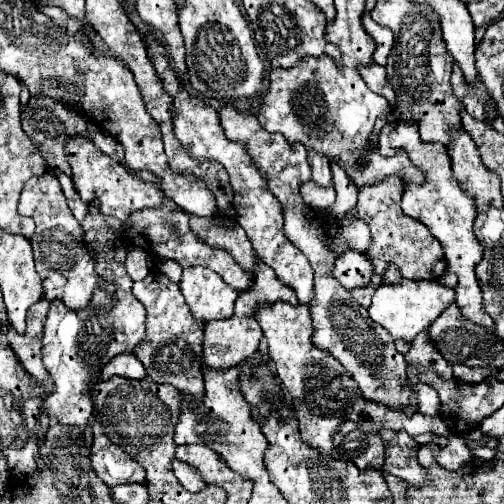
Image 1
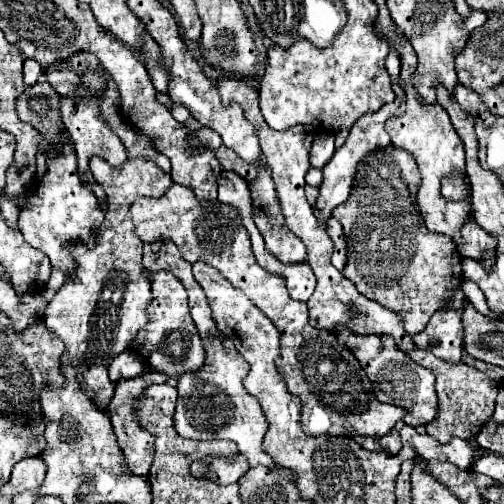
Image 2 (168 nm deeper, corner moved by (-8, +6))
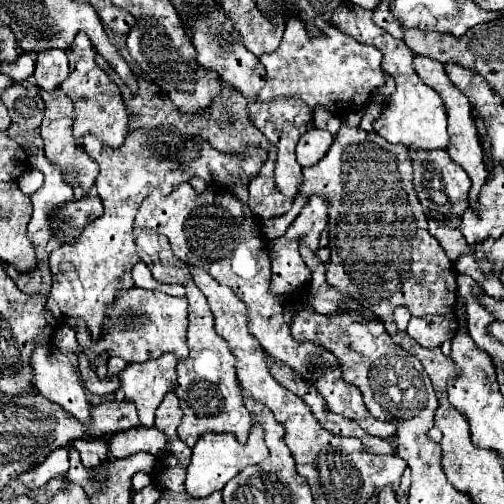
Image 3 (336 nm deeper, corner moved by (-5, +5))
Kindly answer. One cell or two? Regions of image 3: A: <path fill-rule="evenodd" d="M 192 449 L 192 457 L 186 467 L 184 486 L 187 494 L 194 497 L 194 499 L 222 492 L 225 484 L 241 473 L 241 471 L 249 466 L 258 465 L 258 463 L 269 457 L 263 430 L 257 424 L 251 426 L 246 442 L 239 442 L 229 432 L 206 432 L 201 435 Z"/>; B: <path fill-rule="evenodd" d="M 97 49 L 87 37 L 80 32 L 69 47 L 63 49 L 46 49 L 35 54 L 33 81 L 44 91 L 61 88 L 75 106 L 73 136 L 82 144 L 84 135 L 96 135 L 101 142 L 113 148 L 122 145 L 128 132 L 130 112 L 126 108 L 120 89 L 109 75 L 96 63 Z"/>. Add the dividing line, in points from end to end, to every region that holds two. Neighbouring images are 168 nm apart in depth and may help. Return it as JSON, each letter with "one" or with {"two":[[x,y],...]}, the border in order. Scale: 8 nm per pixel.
{"A":"one","B":{"two":[[65,50],[68,72],[62,79],[60,87]]}}

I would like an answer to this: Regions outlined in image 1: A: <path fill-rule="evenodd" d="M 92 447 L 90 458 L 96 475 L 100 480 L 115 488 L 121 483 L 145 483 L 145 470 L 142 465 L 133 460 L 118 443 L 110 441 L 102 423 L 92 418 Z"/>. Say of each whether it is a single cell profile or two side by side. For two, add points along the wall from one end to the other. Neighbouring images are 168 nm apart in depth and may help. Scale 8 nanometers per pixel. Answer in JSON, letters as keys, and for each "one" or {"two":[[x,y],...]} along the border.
{"A":"one"}

